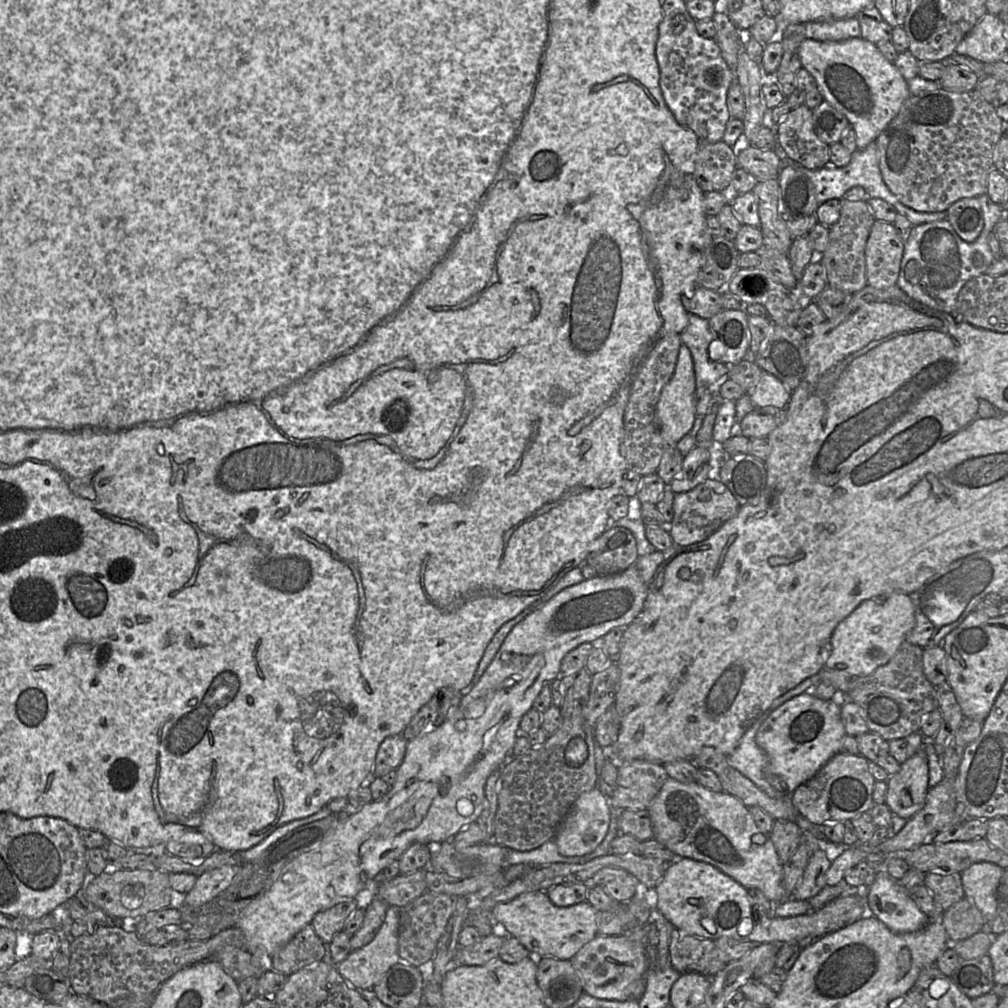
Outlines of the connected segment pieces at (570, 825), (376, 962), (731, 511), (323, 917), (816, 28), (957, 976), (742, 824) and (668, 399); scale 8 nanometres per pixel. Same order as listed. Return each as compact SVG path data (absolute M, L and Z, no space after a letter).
M598 787L582 793L571 806L554 836L559 853L566 857L592 853L605 838L610 818L610 807Z
M389 906L385 919L377 934L367 945L352 950L348 956L336 964L336 970L343 979L355 989L372 989L382 975L400 961L398 955L398 931L400 908Z
M710 477L687 492L676 493L673 501L673 520L668 525L676 547L686 547L701 542L734 517L740 508L737 499L718 477Z
M350 899L316 913L310 923L316 935L328 945L336 933L344 929L346 921L357 909L358 903Z
M857 17L805 23L806 38L817 41L843 41L860 37L860 34L860 24Z
M987 954L974 959L960 959L950 978L971 1000L996 990L992 963Z
M668 777L647 810L650 814L653 838L672 851L676 858L690 858L711 864L747 890L759 889L773 904L778 904L786 898L782 884L783 864L770 834L763 832L756 825L748 807L737 797L724 791L711 791L698 782L684 784Z
M682 343L674 373L669 382L663 387L655 411L656 423L661 435L671 446L675 446L693 427L696 418L695 392L696 384L692 355L689 348Z

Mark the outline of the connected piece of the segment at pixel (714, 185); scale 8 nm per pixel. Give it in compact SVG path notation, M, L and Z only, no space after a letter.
M699 140L695 156L695 179L704 193L730 192L730 183L736 168L737 148L728 146L722 140L716 143Z

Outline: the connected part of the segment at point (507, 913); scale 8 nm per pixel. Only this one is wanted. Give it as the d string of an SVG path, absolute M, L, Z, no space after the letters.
M532 891L514 899L496 904L490 916L505 935L515 937L536 958L550 957L570 960L595 936L598 935L599 911L587 901L567 907L554 905L546 891Z

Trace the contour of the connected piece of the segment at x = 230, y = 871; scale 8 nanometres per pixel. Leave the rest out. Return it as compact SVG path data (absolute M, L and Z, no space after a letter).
M223 865L197 877L193 888L183 896L183 904L199 906L226 889L241 870L239 865Z

